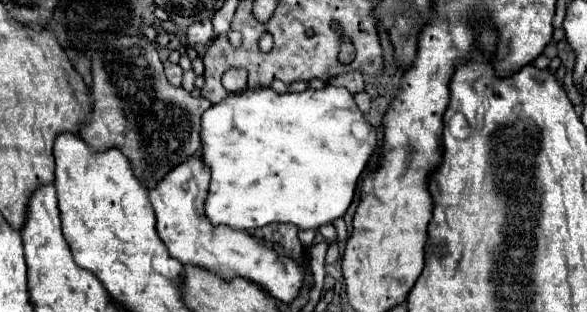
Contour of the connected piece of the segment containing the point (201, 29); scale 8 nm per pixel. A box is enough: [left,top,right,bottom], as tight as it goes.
[187,19,215,45]

